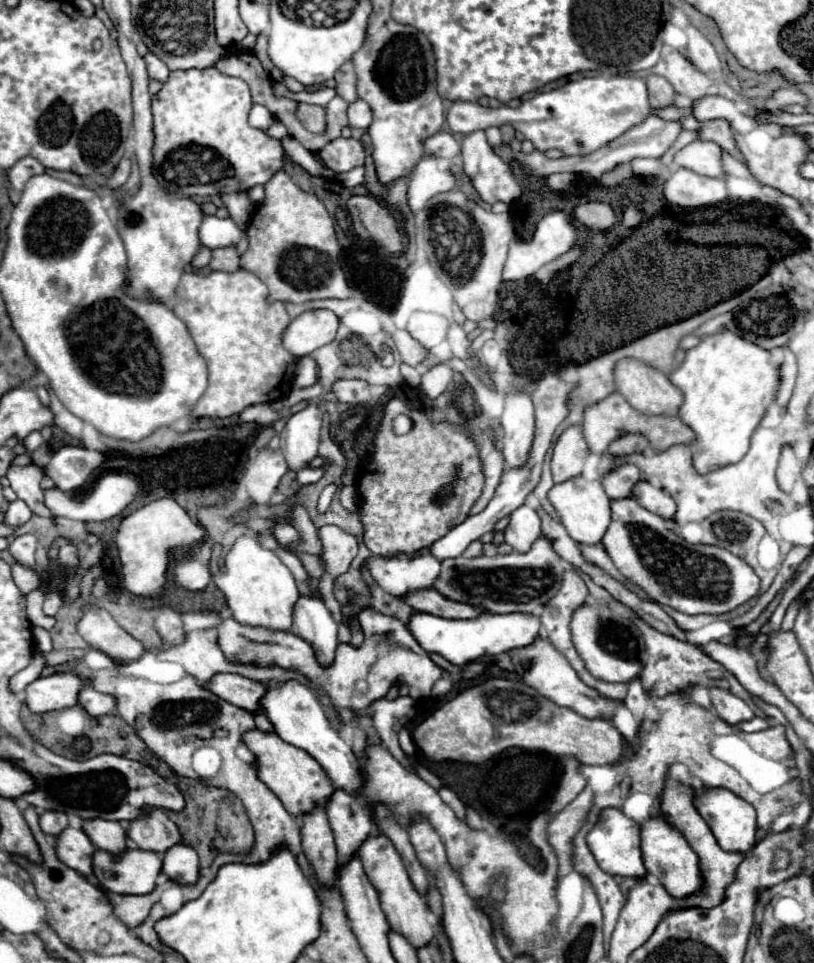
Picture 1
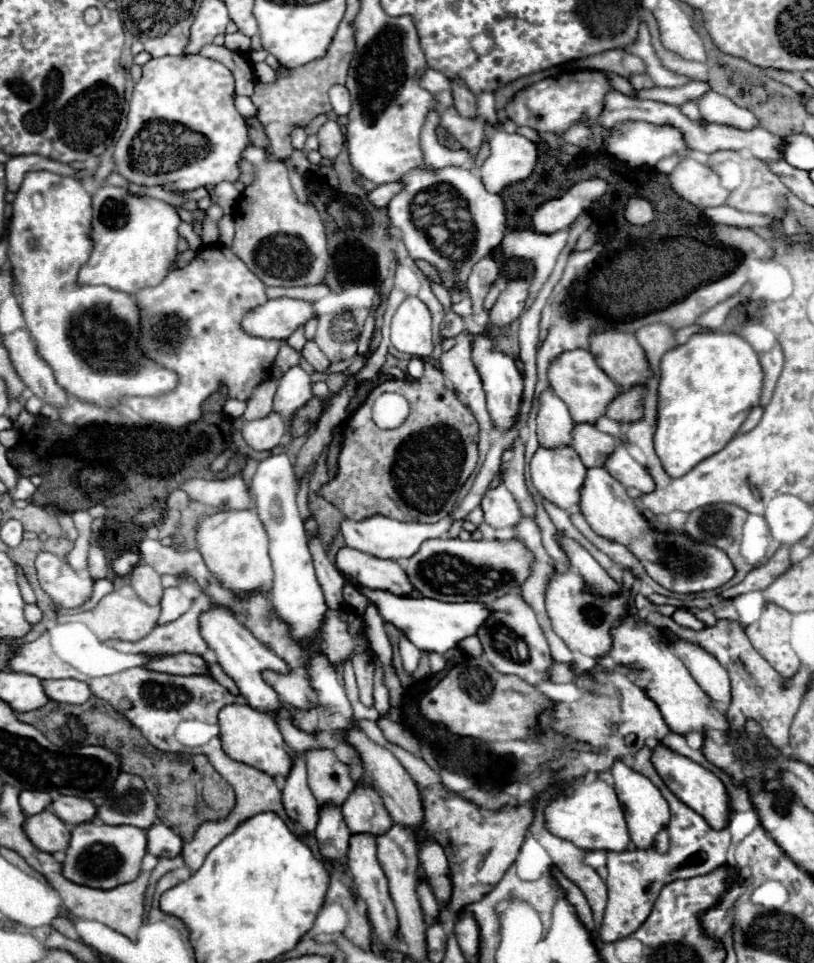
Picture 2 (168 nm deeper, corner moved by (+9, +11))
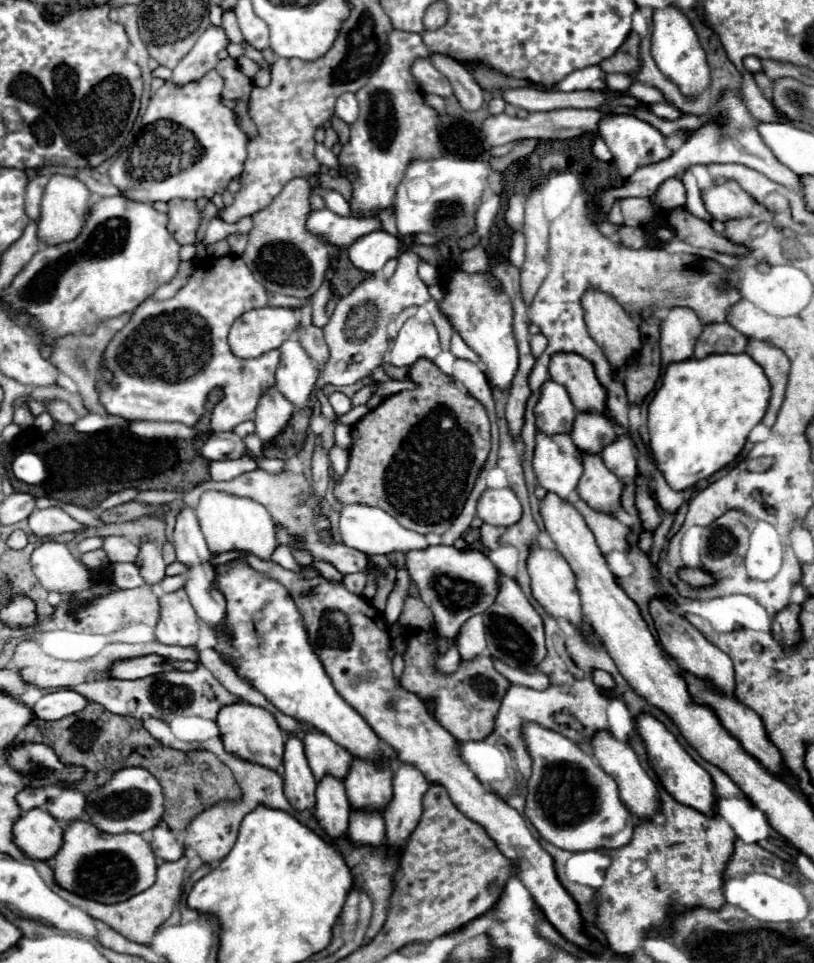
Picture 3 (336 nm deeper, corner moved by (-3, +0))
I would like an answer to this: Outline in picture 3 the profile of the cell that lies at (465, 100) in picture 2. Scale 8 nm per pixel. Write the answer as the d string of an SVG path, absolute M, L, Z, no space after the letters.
M438 52L428 54L428 60L450 80L450 84L454 88L454 94L460 100L464 110L474 112L482 106L482 102L484 102L482 88L476 84L472 74L458 60L454 60L446 54L438 54Z

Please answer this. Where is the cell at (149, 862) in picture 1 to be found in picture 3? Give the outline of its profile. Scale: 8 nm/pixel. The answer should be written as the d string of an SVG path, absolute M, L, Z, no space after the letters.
M84 820L66 826L62 846L48 864L52 866L54 880L60 888L102 904L124 902L150 888L156 880L156 858L142 834L106 834Z

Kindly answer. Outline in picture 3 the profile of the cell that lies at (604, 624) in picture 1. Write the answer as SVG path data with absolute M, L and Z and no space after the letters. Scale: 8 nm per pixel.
M534 544L530 548L526 566L528 566L528 574L530 574L532 596L536 598L536 602L556 620L570 620L570 624L584 624L580 596L576 592L576 578L572 576L568 562L556 550L546 550L540 544Z

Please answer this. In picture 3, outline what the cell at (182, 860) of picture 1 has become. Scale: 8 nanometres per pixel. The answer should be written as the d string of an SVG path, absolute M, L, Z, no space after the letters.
M162 824L152 828L150 846L154 854L162 860L180 860L180 856L184 856L184 846L176 840L174 832L168 828L162 828Z

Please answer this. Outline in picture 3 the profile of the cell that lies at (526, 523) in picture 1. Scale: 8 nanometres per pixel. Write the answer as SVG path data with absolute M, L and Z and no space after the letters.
M486 488L478 498L476 510L482 522L488 522L492 526L510 526L516 524L516 520L522 516L522 506L510 488Z

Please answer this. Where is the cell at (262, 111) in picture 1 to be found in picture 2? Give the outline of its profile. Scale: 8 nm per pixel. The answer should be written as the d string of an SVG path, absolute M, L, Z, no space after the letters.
M236 97L236 109L238 109L238 113L242 115L242 117L256 117L258 115L258 111L256 111L256 107L254 107L254 103L252 103L252 99L250 97Z

